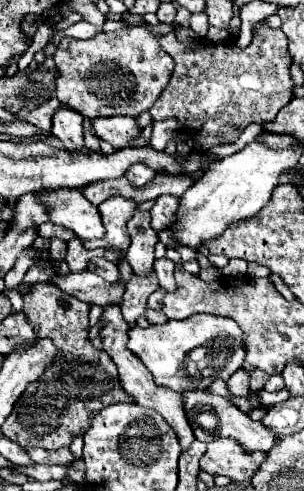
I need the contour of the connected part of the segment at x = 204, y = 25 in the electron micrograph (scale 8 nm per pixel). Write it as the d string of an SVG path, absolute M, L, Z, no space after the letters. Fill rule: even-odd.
M194 13L192 15L192 23L190 23L190 29L198 35L198 37L206 37L206 31L208 31L208 19L206 19L206 13Z

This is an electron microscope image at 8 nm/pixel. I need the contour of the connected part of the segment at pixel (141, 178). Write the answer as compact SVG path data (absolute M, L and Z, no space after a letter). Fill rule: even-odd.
M132 167L132 171L128 171L128 175L126 175L126 179L138 189L148 185L154 177L156 177L156 173L150 167Z

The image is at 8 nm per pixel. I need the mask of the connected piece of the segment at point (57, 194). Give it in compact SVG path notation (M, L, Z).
M78 189L44 191L40 201L46 205L52 223L72 229L80 239L104 239L104 225L98 207L92 205Z

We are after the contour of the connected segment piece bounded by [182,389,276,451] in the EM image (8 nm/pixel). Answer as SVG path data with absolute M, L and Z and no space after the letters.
M196 389L196 391L182 391L184 399L184 411L190 421L190 427L194 431L194 437L202 443L210 443L214 437L234 437L244 443L248 451L270 451L274 445L274 433L268 431L262 423L252 421L248 413L240 411L236 405L230 403L228 397L218 397L210 393L208 389Z

